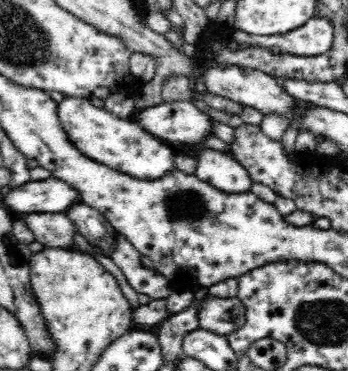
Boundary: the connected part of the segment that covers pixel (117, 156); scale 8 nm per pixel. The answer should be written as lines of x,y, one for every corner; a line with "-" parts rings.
65,97
58,103
57,116
68,139
85,155
109,168
121,171
138,179
156,179
177,169
173,164
176,147
161,141
145,132
141,126
131,122
129,118
122,119
105,108
95,107
88,97

